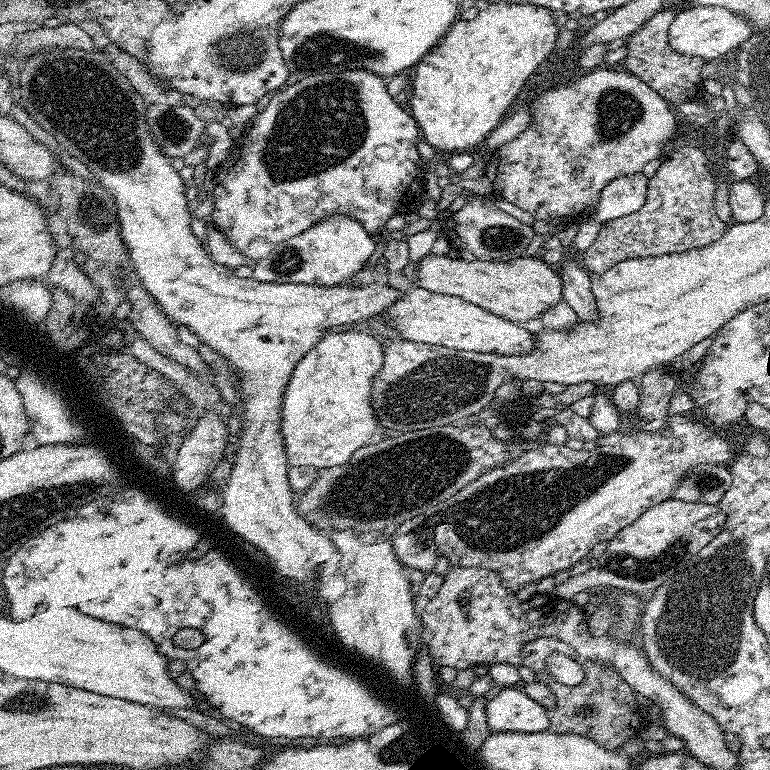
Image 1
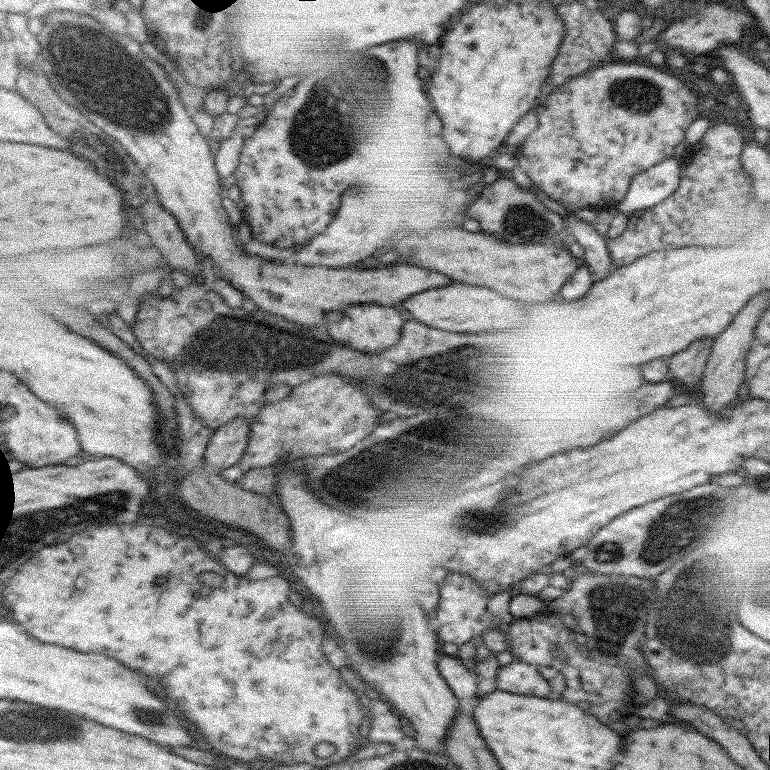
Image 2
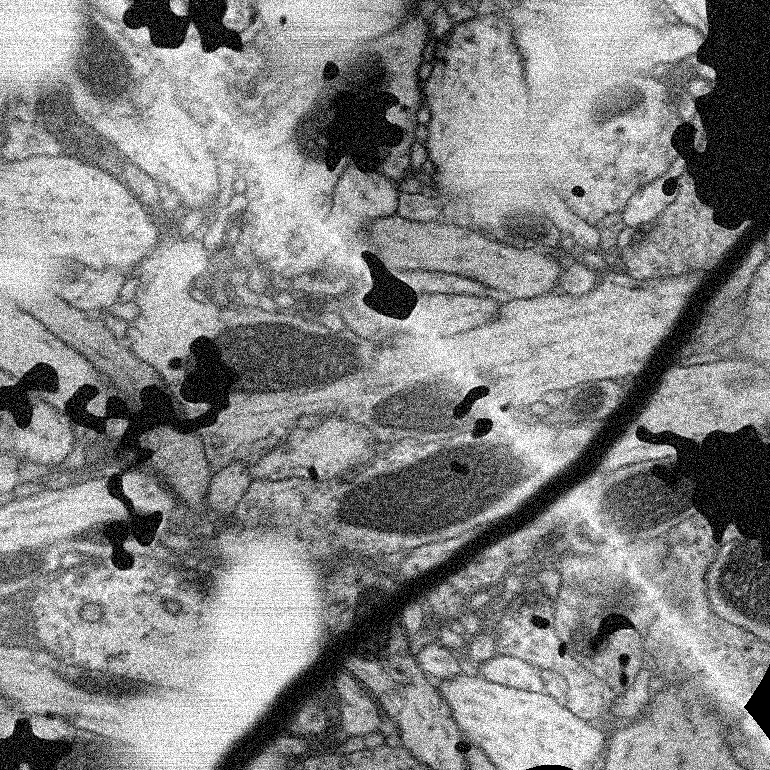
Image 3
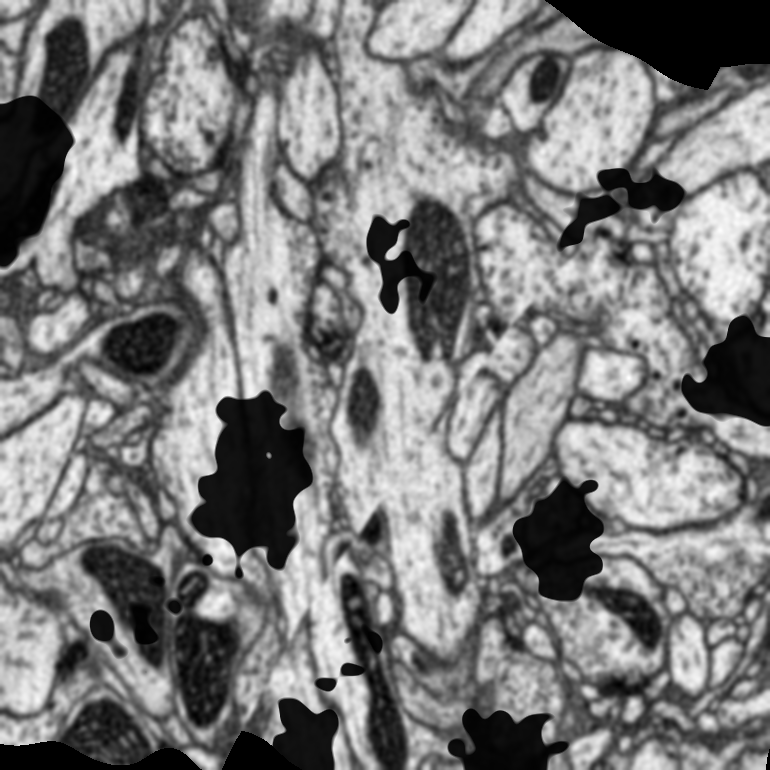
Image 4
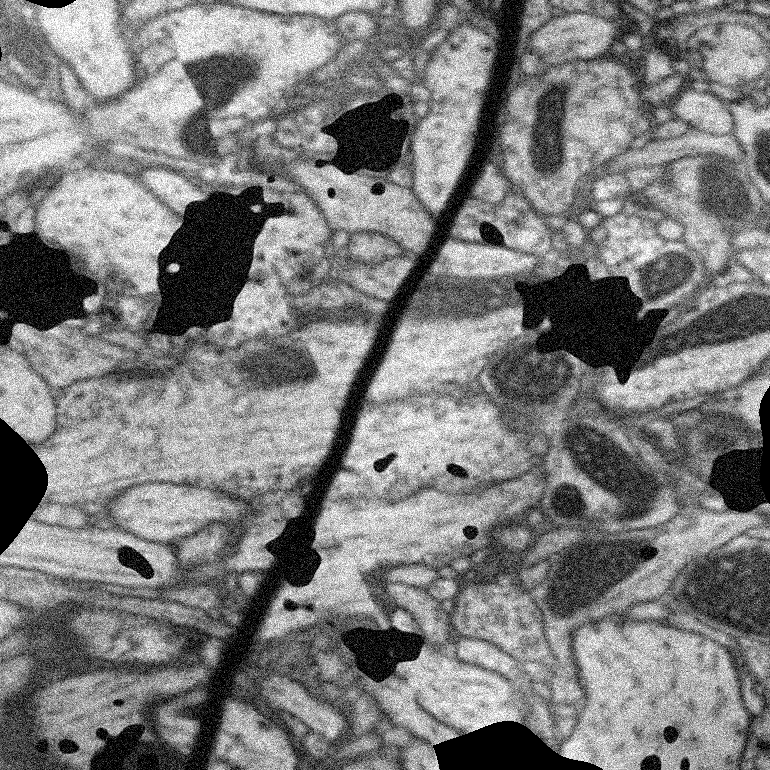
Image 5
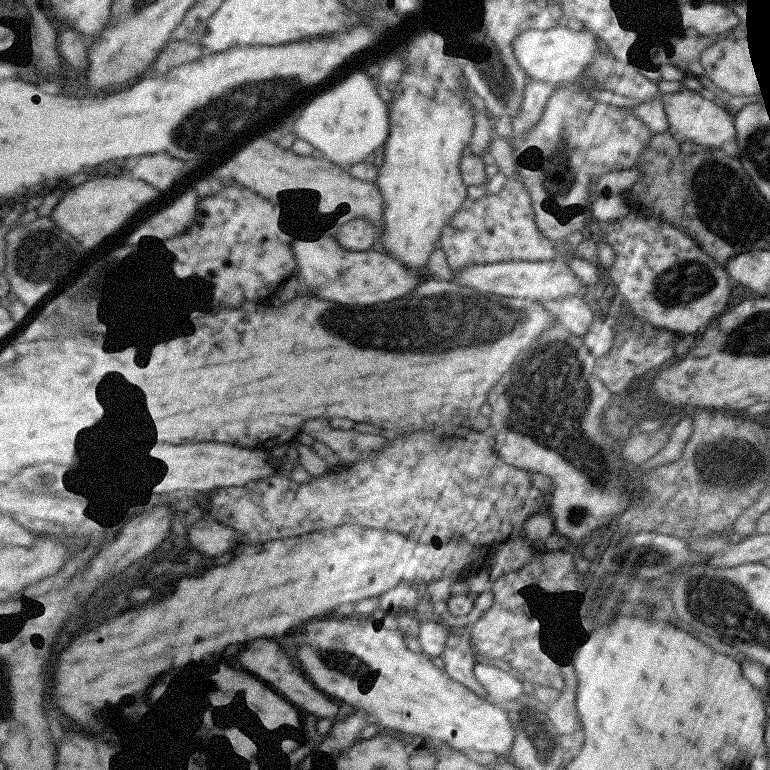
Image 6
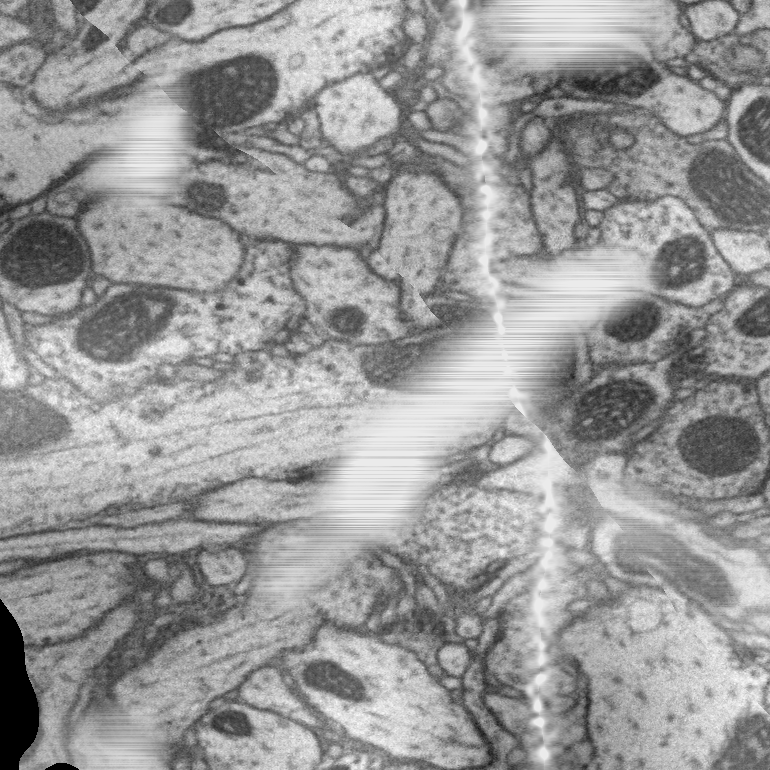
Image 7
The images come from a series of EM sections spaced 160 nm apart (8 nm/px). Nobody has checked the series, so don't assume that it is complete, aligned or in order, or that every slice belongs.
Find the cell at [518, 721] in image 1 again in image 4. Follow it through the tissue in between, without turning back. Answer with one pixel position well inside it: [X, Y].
[68, 492]

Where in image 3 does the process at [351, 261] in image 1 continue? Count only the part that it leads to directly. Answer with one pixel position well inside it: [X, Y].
[364, 194]

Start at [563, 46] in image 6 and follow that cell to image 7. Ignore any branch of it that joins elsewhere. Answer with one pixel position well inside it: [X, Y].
[533, 68]

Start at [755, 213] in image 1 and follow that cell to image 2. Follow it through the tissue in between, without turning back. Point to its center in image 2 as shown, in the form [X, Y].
[766, 181]

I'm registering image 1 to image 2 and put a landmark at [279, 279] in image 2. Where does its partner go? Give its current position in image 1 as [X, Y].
[244, 301]

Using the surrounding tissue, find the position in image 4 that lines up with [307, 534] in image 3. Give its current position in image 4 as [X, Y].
[262, 285]

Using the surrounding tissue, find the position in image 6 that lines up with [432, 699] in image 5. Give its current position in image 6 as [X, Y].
[450, 722]

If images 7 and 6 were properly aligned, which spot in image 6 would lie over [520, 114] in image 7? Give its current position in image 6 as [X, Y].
[514, 112]

